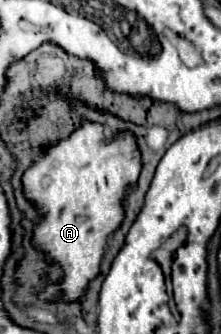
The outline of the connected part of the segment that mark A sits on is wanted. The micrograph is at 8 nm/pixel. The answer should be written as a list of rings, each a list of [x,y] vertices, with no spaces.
[[[85,124],[81,130],[75,130],[71,138],[51,146],[43,160],[35,162],[25,172],[25,197],[34,203],[40,213],[40,220],[32,227],[32,244],[41,246],[47,252],[47,256],[53,262],[61,264],[65,270],[65,280],[59,286],[49,286],[45,290],[47,298],[53,298],[57,292],[61,292],[65,300],[77,300],[85,292],[89,280],[93,280],[99,274],[99,264],[107,246],[107,236],[119,228],[125,214],[125,188],[129,184],[135,184],[139,168],[139,152],[135,148],[133,136],[127,134],[109,142],[103,136],[103,128],[99,124]]]

